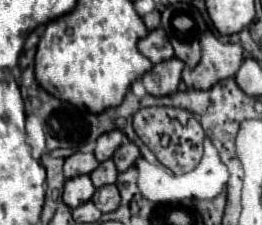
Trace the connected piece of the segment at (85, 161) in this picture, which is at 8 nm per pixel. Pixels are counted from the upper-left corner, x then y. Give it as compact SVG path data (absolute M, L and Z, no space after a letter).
M76 152L70 158L66 158L66 162L64 162L64 176L66 178L74 178L74 176L90 174L92 170L96 170L96 166L100 166L100 162L96 162L94 154Z

